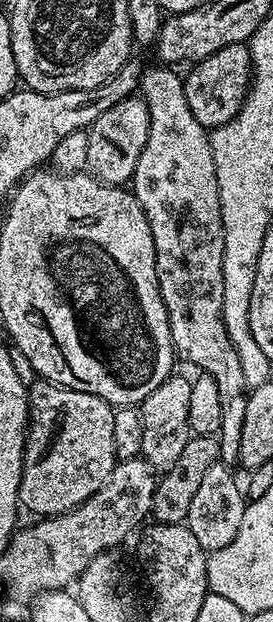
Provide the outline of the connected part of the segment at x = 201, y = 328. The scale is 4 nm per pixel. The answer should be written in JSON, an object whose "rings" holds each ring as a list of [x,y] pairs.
{"rings":[[[146,67],[141,73],[139,92],[147,106],[149,129],[143,154],[139,154],[139,162],[135,166],[131,191],[147,218],[147,226],[151,226],[151,238],[155,242],[157,255],[157,281],[161,287],[163,306],[167,310],[173,351],[180,359],[182,356],[187,363],[201,368],[197,370],[210,376],[219,389],[219,407],[222,408],[223,415],[216,438],[221,460],[233,466],[239,461],[239,442],[243,442],[243,418],[247,414],[247,398],[251,390],[243,379],[239,354],[235,354],[235,346],[231,346],[231,340],[227,338],[227,328],[223,320],[225,231],[221,217],[219,182],[215,174],[215,158],[209,145],[210,133],[202,124],[195,122],[195,114],[191,114],[191,106],[187,106],[184,79],[180,75],[176,76],[172,67],[156,67]]]}

